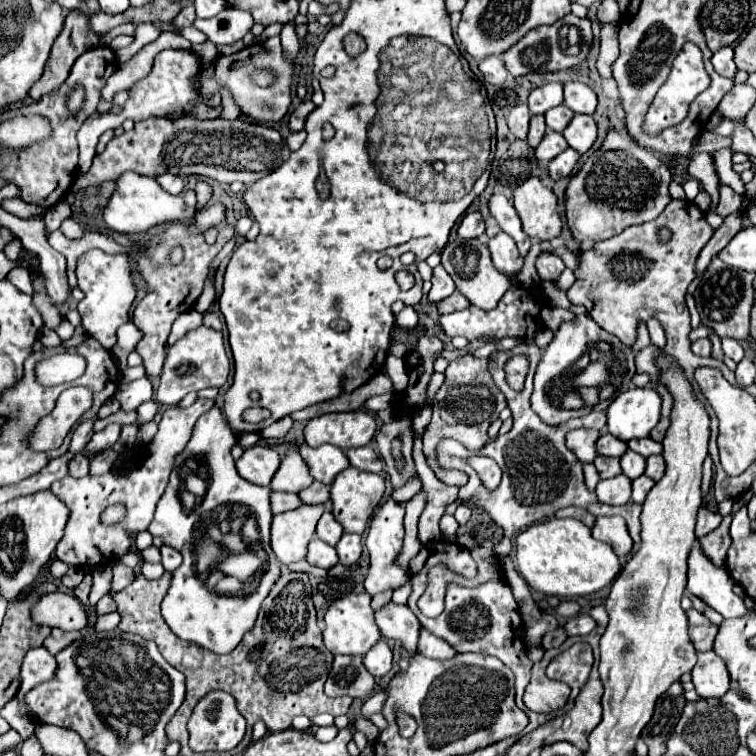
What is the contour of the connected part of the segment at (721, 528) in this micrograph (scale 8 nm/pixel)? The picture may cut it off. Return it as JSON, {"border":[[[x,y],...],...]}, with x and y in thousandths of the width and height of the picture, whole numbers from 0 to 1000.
{"border":[[[958,684],[955,692],[942,702],[937,705],[934,710],[926,710],[923,718],[926,718],[926,726],[939,737],[939,742],[944,742],[944,747],[950,750],[958,750],[960,745],[960,729],[968,718],[966,713],[966,705],[963,705],[963,697],[966,697],[966,689],[968,684]]]}

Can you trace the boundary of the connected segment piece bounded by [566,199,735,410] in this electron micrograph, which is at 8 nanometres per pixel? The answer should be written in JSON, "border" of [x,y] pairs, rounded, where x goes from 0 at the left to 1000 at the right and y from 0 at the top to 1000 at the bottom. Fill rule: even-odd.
{"border":[[[889,263],[881,276],[857,295],[836,298],[825,303],[820,311],[791,319],[783,329],[772,329],[765,335],[767,351],[759,356],[762,372],[749,385],[757,403],[772,403],[778,417],[804,440],[817,446],[825,456],[839,456],[841,435],[847,425],[870,422],[881,440],[878,467],[902,485],[907,501],[915,507],[921,525],[939,542],[939,537],[925,516],[918,501],[918,488],[929,483],[950,485],[959,501],[968,509],[972,505],[970,491],[955,478],[929,475],[913,464],[910,438],[913,417],[907,406],[907,382],[918,372],[918,351],[929,327],[939,319],[944,303],[937,298],[931,279],[926,279],[915,266]],[[873,300],[889,303],[889,319],[873,321],[868,308]]]}

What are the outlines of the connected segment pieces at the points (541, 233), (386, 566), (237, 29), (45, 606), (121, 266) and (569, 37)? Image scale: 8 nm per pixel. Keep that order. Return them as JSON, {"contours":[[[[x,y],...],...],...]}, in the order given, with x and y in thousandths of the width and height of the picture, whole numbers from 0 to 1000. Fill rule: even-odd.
{"contours":[[[[704,234],[680,250],[680,274],[701,313],[728,319],[741,311],[738,261],[730,250],[720,247],[712,234]]],[[[516,660],[513,665],[508,665],[508,671],[503,671],[497,676],[497,681],[489,692],[489,702],[484,710],[484,724],[489,729],[489,755],[481,769],[481,776],[489,787],[508,784],[508,782],[524,782],[540,769],[540,753],[524,747],[524,737],[532,729],[532,713],[534,713],[532,684],[534,684],[534,673],[524,663]]],[[[299,9],[294,17],[278,25],[259,25],[257,36],[270,41],[275,52],[286,60],[304,60],[320,52],[336,33],[336,25],[328,15]]],[[[71,782],[53,787],[50,798],[42,803],[42,821],[82,835],[106,835],[114,829],[116,813],[98,787]]],[[[122,329],[103,343],[101,351],[103,380],[111,385],[111,396],[103,401],[108,431],[118,446],[128,450],[139,462],[153,456],[153,435],[172,422],[172,403],[180,393],[180,377],[175,372],[175,345],[167,335],[138,335]]],[[[749,20],[746,25],[735,28],[733,33],[717,33],[712,38],[706,38],[704,44],[698,44],[690,54],[685,54],[680,60],[680,65],[675,62],[664,73],[664,81],[680,102],[690,102],[696,97],[746,94],[746,91],[757,91],[757,89],[767,86],[778,75],[783,54],[786,54],[786,46],[783,46],[780,28],[765,25],[762,20]]]]}

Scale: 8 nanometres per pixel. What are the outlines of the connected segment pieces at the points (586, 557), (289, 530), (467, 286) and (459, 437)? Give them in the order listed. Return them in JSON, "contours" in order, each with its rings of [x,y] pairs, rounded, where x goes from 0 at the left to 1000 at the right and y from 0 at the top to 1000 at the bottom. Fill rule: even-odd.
{"contours":[[[[722,687],[706,692],[683,710],[683,753],[712,784],[757,792],[780,787],[812,769],[820,755],[815,731],[799,716],[783,710],[780,697],[765,687]]],[[[397,668],[394,673],[362,681],[360,726],[373,747],[392,745],[405,737],[407,718],[426,679],[429,668]]],[[[601,316],[601,319],[595,319],[585,329],[585,351],[595,361],[595,366],[601,369],[606,385],[614,393],[619,393],[619,398],[624,403],[630,403],[632,409],[653,409],[659,403],[661,393],[675,380],[672,366],[653,356],[653,351],[648,345],[648,332],[646,332],[640,316],[622,316],[622,319]]],[[[611,470],[611,472],[603,472],[601,478],[595,478],[595,483],[590,488],[590,504],[579,515],[571,538],[579,541],[582,552],[574,552],[574,544],[571,544],[571,557],[569,557],[563,573],[558,577],[560,599],[563,602],[566,615],[574,623],[574,628],[585,639],[611,644],[611,642],[616,642],[619,628],[608,626],[608,623],[587,623],[587,620],[582,620],[577,615],[574,594],[577,594],[577,586],[579,586],[582,578],[598,578],[598,581],[614,586],[624,597],[630,597],[630,594],[635,594],[635,591],[643,589],[648,560],[656,557],[659,549],[661,549],[661,544],[669,538],[669,528],[667,528],[664,517],[648,501],[646,478],[643,475],[627,475],[622,470]]]]}

